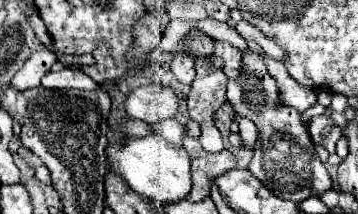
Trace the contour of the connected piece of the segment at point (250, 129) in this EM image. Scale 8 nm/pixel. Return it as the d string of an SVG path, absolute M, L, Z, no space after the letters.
M238 115L238 119L236 119L236 122L239 125L239 134L241 136L241 139L244 141L244 144L250 147L254 146L258 138L258 131L254 123L251 120L240 115Z

